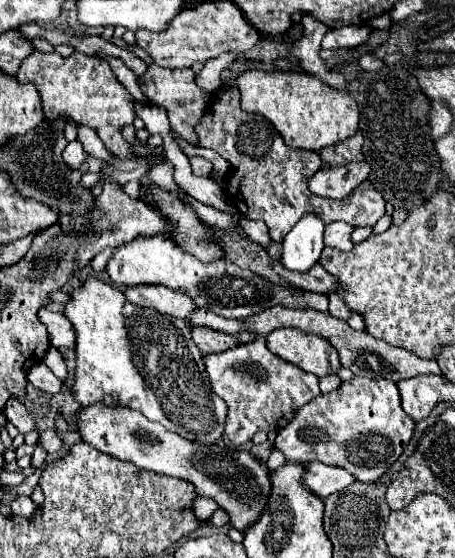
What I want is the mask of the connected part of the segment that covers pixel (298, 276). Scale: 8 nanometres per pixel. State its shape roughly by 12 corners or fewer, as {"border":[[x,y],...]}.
{"border":[[279,265],[271,267],[281,279],[305,291],[329,293],[335,279],[321,265],[307,273],[291,273]]}

